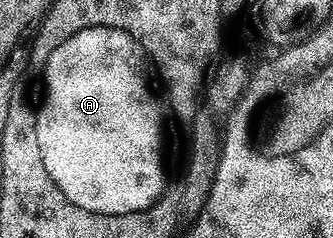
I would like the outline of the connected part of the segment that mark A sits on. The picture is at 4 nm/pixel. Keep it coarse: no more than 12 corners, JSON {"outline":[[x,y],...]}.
{"outline":[[63,40],[37,110],[43,168],[87,212],[167,189],[145,51]]}

